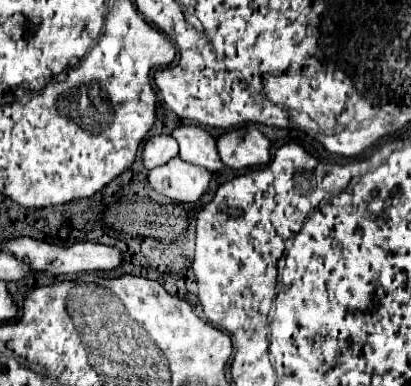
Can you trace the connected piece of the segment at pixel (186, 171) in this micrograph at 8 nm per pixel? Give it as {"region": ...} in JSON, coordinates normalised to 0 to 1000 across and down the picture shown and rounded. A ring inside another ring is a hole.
{"region":[[[421,409],[397,430],[363,440],[363,477],[436,528],[474,528],[504,492],[513,451],[489,430],[465,430]]]}

